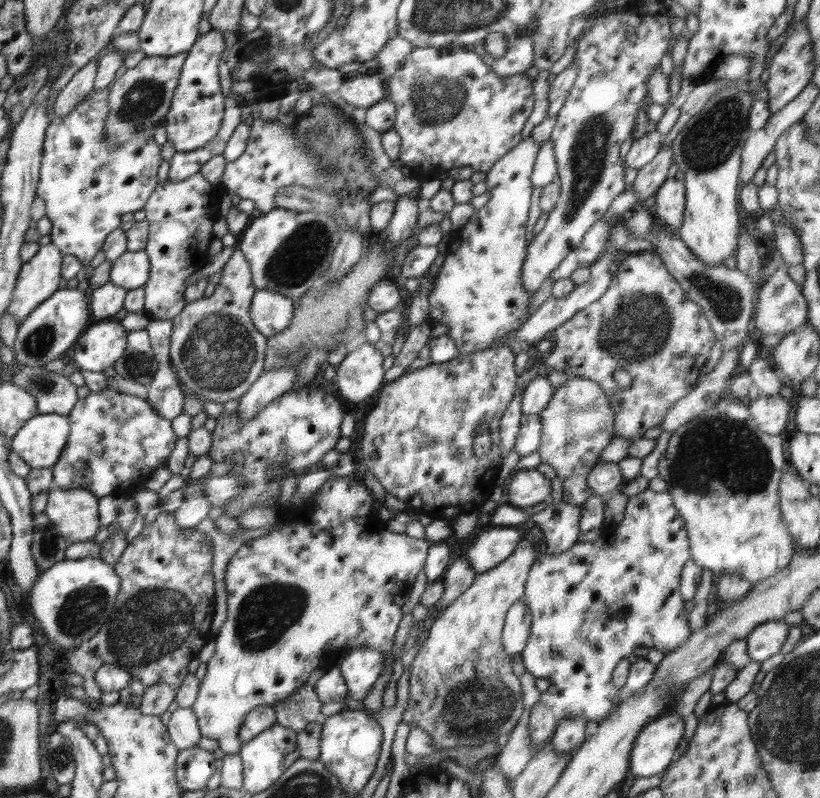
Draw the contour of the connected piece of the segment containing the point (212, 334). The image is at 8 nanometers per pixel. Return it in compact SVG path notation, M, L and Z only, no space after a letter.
M236 248L230 260L221 269L220 281L206 296L186 303L186 306L171 321L173 329L170 337L170 362L176 376L191 396L203 401L228 402L238 400L263 373L267 338L256 330L250 316L250 305L257 288L253 285L250 263Z

